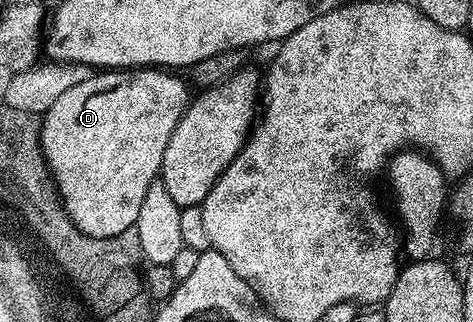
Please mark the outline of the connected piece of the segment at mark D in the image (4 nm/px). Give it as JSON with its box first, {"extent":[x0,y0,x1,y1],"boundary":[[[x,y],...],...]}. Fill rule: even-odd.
{"extent":[40,69,190,238],"boundary":[[[104,69],[99,73],[94,73],[88,81],[83,81],[80,85],[71,86],[70,89],[66,89],[66,93],[62,93],[62,97],[58,97],[58,101],[54,101],[54,105],[50,105],[50,109],[45,111],[42,116],[41,124],[41,135],[40,144],[44,150],[44,160],[48,162],[48,170],[52,174],[52,181],[56,184],[56,191],[60,195],[60,201],[64,205],[64,212],[68,214],[68,219],[82,232],[82,234],[89,235],[92,238],[114,238],[116,236],[122,235],[127,231],[133,230],[135,228],[136,222],[138,221],[138,209],[142,209],[142,201],[146,198],[146,189],[150,189],[152,183],[157,182],[158,176],[160,174],[160,166],[162,165],[162,157],[166,153],[166,145],[170,145],[170,137],[174,133],[174,129],[178,125],[178,121],[182,121],[182,117],[186,113],[190,102],[190,94],[188,95],[189,84],[179,79],[179,74],[173,73],[168,69]]]}

